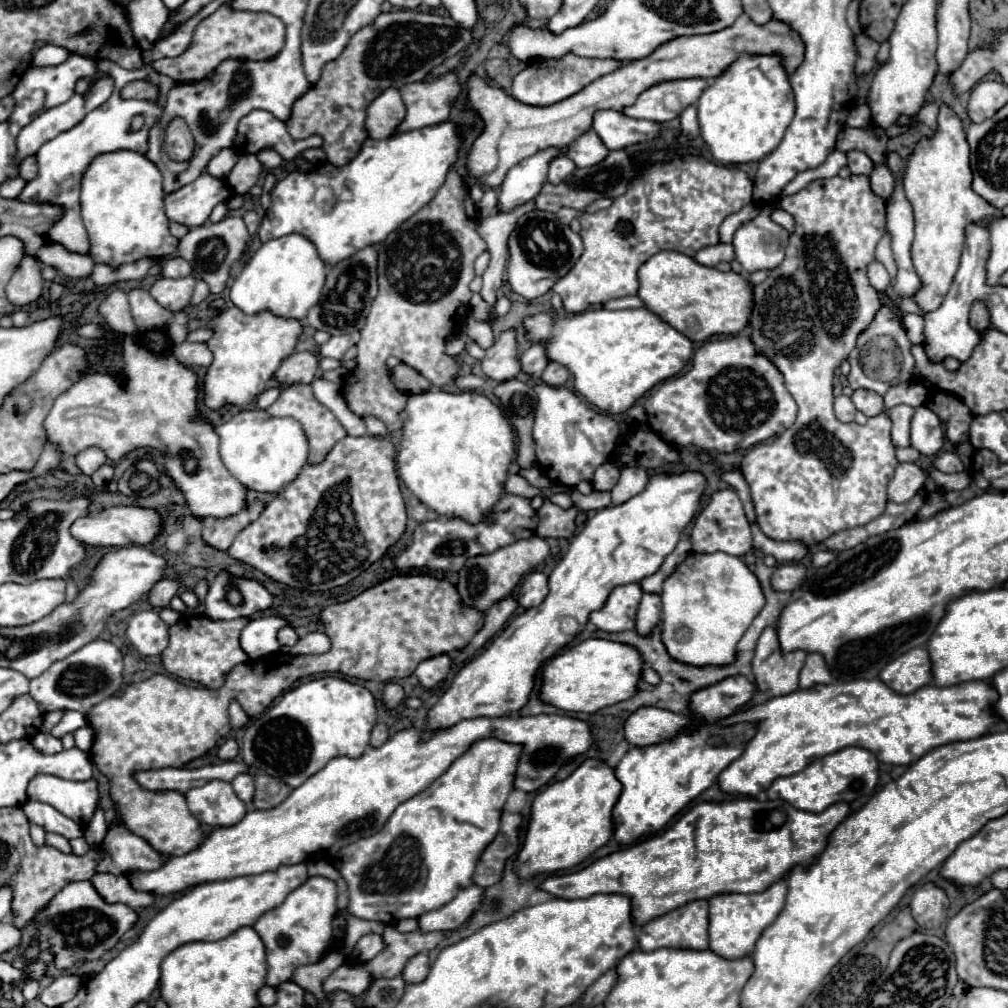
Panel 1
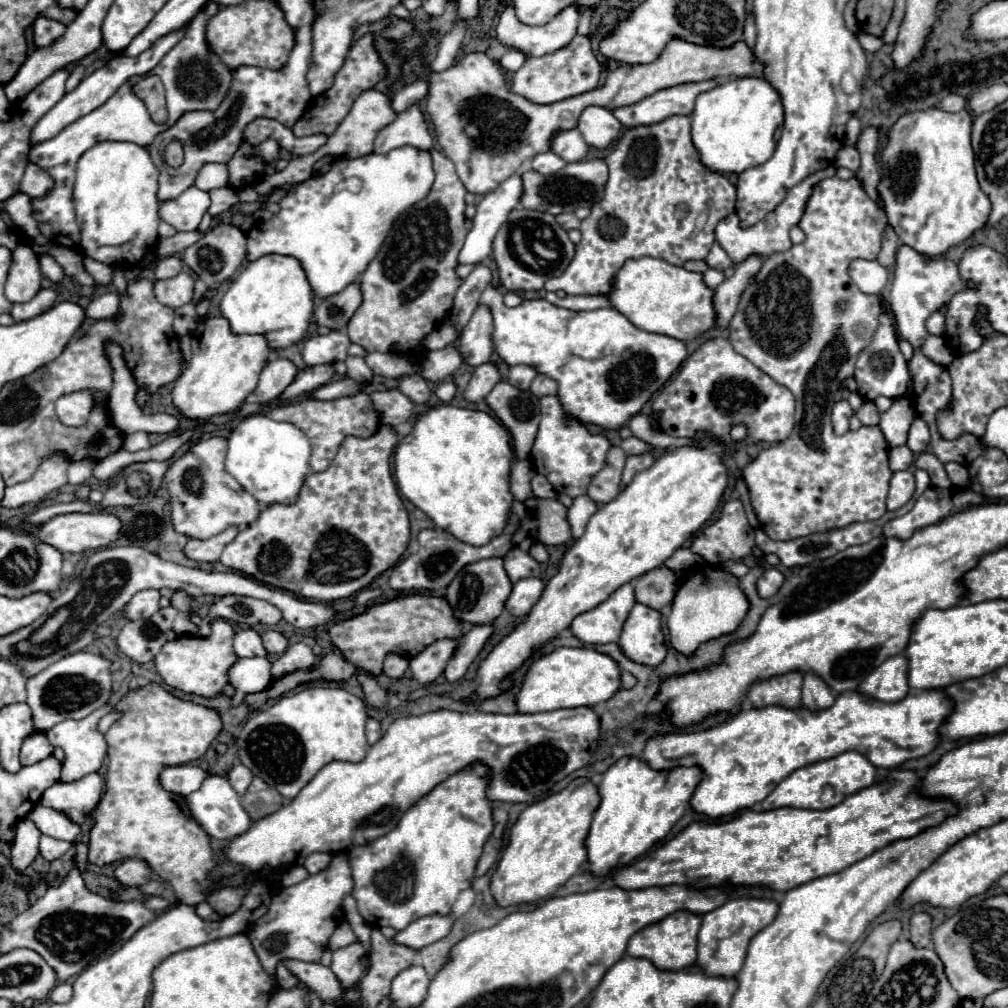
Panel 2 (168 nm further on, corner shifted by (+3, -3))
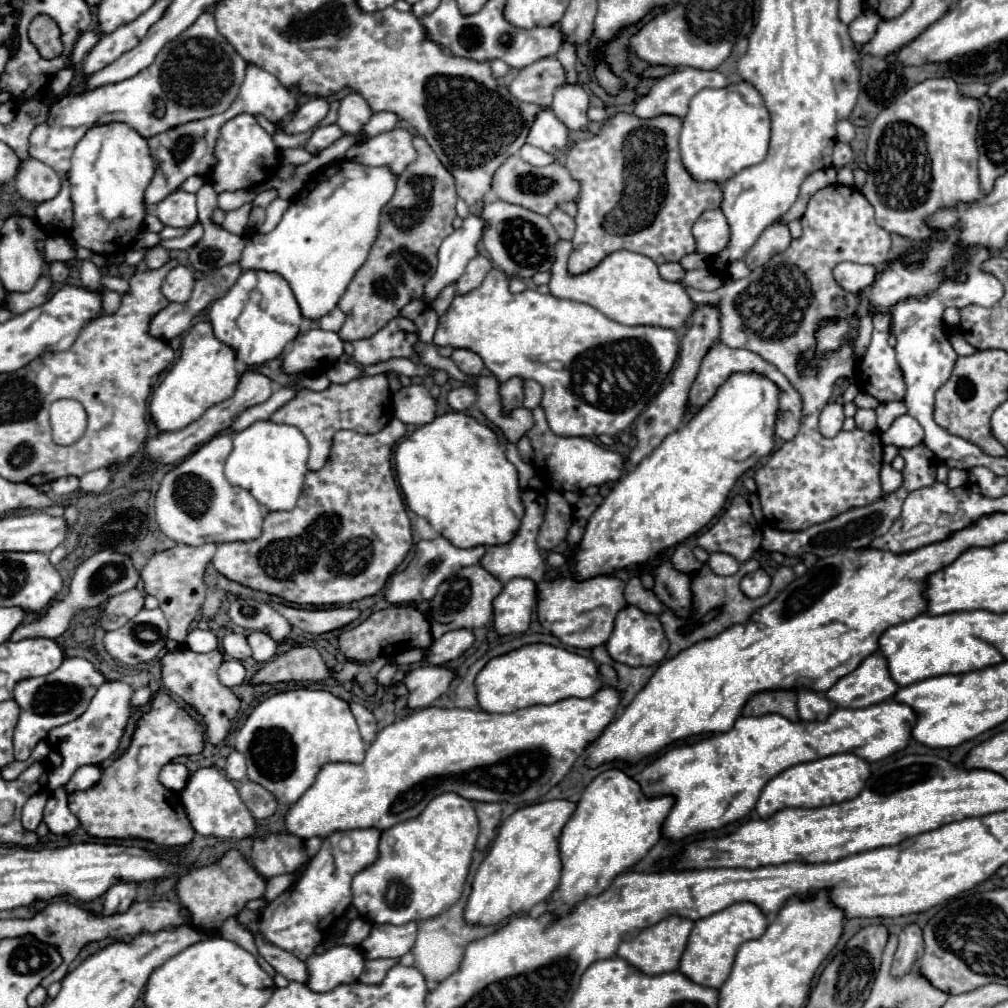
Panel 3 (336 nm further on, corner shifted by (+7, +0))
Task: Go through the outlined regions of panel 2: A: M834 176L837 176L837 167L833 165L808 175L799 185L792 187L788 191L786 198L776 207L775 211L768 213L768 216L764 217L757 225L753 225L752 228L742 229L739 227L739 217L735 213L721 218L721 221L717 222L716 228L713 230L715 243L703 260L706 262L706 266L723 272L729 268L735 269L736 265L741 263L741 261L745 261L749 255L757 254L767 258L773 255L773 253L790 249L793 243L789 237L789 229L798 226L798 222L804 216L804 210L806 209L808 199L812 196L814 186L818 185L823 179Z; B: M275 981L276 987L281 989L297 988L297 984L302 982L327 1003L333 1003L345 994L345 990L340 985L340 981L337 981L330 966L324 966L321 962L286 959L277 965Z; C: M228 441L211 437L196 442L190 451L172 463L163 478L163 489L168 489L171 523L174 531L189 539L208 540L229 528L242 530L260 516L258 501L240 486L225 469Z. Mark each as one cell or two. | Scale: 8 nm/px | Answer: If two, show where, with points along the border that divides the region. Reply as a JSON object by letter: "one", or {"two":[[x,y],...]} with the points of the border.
{"A":{"two":[[715,242],[726,253],[737,263]]},"B":{"two":[[281,963],[289,972],[298,982]]},"C":"one"}

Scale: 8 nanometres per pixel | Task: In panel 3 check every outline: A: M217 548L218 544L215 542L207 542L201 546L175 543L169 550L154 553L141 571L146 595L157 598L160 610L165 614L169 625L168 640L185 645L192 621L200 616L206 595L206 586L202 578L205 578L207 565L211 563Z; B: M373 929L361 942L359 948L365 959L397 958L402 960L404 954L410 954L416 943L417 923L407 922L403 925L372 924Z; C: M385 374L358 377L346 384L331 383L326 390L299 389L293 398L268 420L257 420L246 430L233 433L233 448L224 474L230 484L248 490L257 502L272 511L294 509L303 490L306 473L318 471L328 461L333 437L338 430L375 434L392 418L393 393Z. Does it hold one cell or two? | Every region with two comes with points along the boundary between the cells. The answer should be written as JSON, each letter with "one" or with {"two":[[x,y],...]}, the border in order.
{"A":"one","B":"one","C":{"two":[[268,419],[277,423],[294,425],[301,432],[308,442],[306,466],[309,470]]}}

